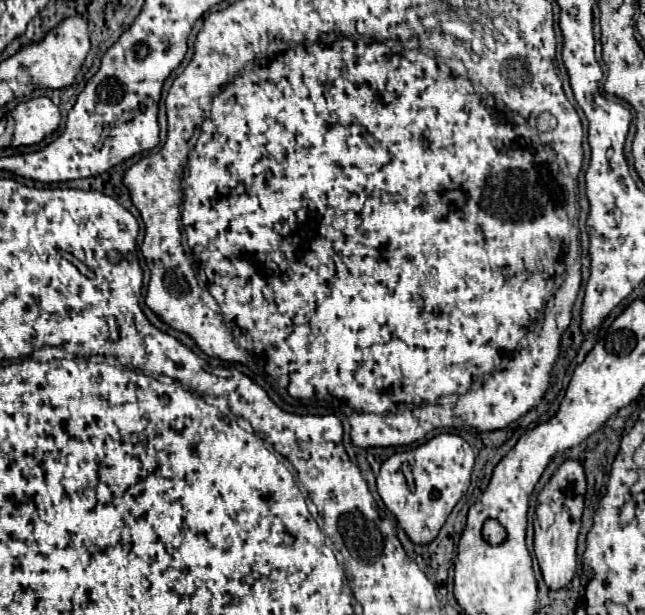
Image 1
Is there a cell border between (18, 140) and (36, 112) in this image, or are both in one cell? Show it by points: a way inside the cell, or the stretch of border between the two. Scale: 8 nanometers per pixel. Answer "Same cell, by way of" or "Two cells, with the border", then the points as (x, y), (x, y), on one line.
Same cell, by way of (25, 125)

